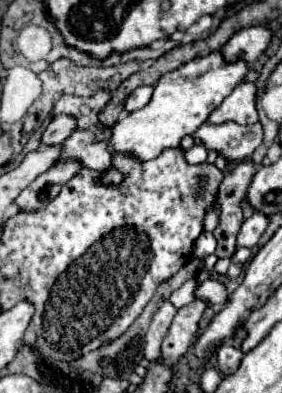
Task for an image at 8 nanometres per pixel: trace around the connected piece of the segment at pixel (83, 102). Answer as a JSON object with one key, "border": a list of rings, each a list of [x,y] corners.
{"border":[[[111,91],[95,93],[93,97],[61,97],[51,115],[71,115],[77,121],[79,129],[89,129],[99,125],[99,111],[105,107],[105,103],[111,99]]]}

